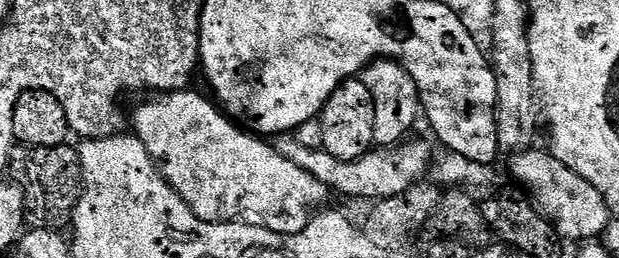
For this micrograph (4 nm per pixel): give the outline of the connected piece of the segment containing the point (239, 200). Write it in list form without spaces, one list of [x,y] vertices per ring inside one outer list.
[[[190,91],[155,95],[147,99],[150,100],[147,104],[140,105],[134,116],[132,112],[133,135],[147,147],[148,154],[157,164],[166,182],[181,199],[194,203],[197,214],[209,222],[264,227],[280,233],[282,237],[302,232],[310,223],[312,213],[323,207],[321,204],[328,195],[325,185],[308,170],[296,166],[296,162],[284,158],[284,154],[280,154],[273,143],[239,127],[229,115],[220,111],[219,105],[213,99],[205,100],[200,93]]]

